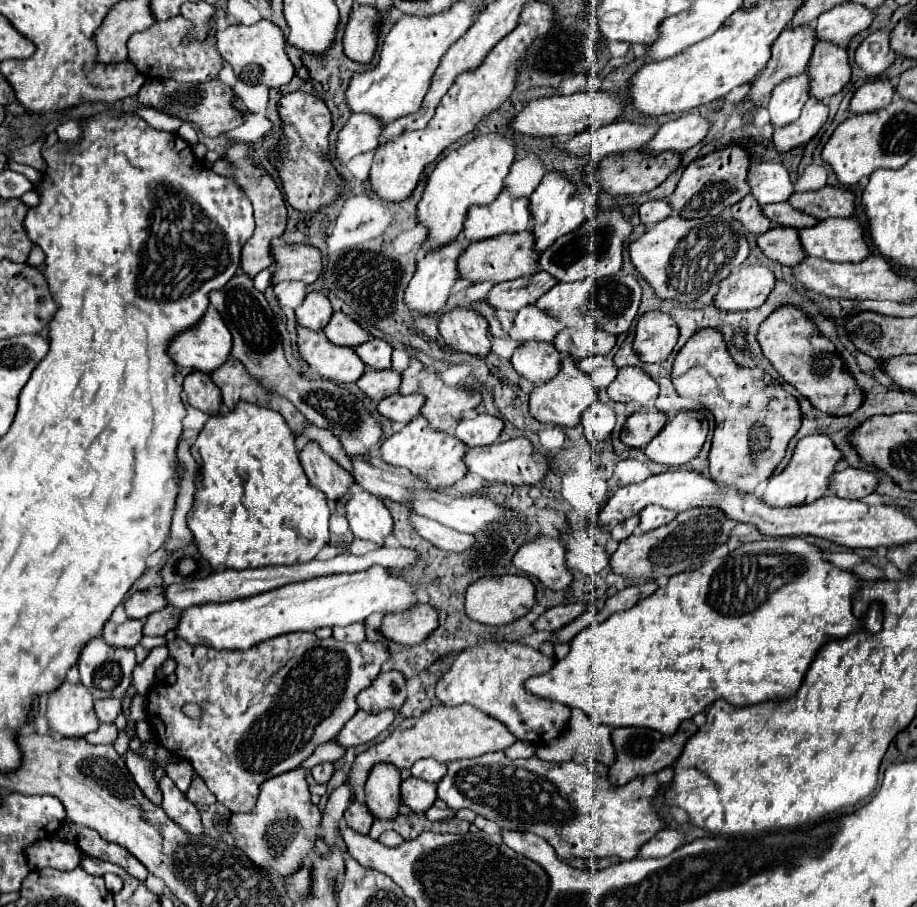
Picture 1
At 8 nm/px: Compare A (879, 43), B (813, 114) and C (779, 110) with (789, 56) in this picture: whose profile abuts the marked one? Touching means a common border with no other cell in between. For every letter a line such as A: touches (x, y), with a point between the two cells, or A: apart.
A: apart
B: apart
C: touches (786, 80)

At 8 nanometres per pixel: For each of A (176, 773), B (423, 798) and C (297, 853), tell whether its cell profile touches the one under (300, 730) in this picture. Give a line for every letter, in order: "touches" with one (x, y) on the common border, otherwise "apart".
A: touches (188, 761)
B: apart
C: touches (259, 787)

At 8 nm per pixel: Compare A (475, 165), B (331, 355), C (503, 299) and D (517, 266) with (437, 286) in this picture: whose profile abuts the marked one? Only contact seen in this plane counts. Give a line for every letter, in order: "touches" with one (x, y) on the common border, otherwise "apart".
A: touches (440, 248)
B: apart
C: apart
D: touches (456, 264)

